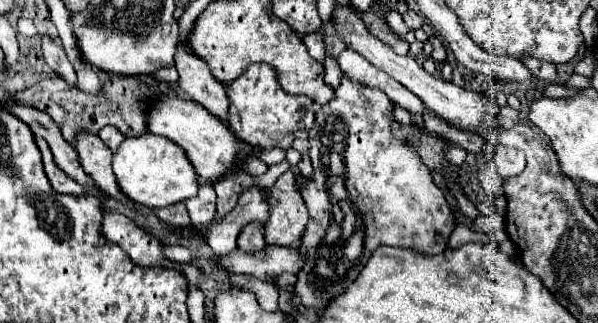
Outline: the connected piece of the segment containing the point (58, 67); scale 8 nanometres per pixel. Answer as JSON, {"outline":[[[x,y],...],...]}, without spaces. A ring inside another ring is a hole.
{"outline":[[[50,35],[42,37],[42,53],[44,53],[44,61],[58,73],[62,75],[68,83],[76,85],[76,73],[72,63],[66,57],[66,51],[54,43],[54,39]]]}

